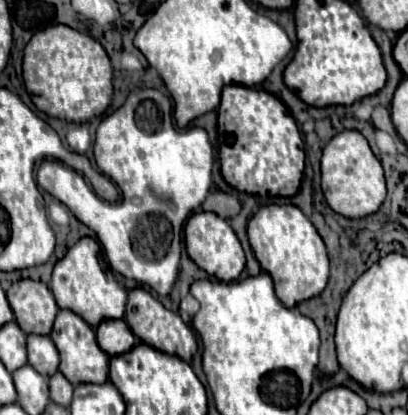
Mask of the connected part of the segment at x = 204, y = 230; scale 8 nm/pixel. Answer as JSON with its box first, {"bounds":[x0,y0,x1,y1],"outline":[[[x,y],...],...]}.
{"bounds":[185,213,245,281],"outline":[[[193,213],[185,225],[185,247],[189,257],[209,275],[221,279],[221,281],[233,281],[239,277],[239,273],[245,267],[245,253],[241,249],[241,243],[229,223],[221,219],[215,213]]]}

